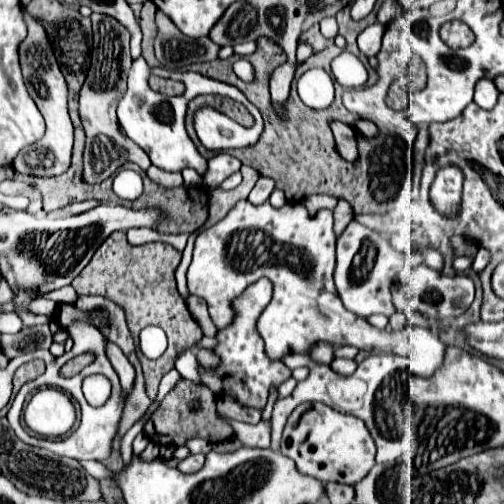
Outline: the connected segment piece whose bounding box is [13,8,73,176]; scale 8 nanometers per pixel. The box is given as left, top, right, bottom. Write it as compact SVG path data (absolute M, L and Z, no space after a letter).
M23 8L23 20L27 22L27 38L19 44L19 62L21 62L25 86L27 86L31 98L35 100L39 112L45 118L47 130L43 134L43 138L35 144L35 148L37 148L35 152L29 152L29 154L19 152L17 154L17 158L13 160L13 170L21 172L21 174L29 174L29 176L59 176L71 164L71 148L73 148L73 124L67 114L67 84L57 66L53 48L47 40L45 30L41 28L41 24L35 22L35 18L25 12L25 8Z

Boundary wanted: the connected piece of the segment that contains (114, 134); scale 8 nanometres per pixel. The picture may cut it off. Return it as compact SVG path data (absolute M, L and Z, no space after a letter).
M117 40L117 44L99 44L91 52L91 66L87 70L87 78L79 92L79 116L85 128L85 150L83 150L83 180L87 184L99 184L115 174L125 160L135 162L143 170L151 166L147 154L127 136L119 134L117 128L117 102L125 94L127 74L131 68L131 56L127 50L127 40Z

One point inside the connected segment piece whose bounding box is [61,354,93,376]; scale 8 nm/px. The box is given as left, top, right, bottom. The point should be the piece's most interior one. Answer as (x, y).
(74, 365)

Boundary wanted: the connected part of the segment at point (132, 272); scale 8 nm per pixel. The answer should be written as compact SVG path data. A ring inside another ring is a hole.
M115 232L111 234L99 250L93 254L91 262L83 268L83 272L73 280L73 288L79 296L83 294L99 294L107 300L113 300L117 306L125 310L127 326L131 330L131 336L135 341L136 353L141 362L143 376L145 378L145 390L149 398L155 398L157 386L165 372L174 368L175 356L183 352L185 348L191 348L203 334L189 310L185 301L181 298L177 284L175 284L175 268L181 262L181 252L175 250L169 244L155 242L155 244L141 244L141 246L131 246L125 238L125 232ZM145 326L159 326L165 330L168 339L168 347L165 354L157 360L147 360L140 352L139 332Z

